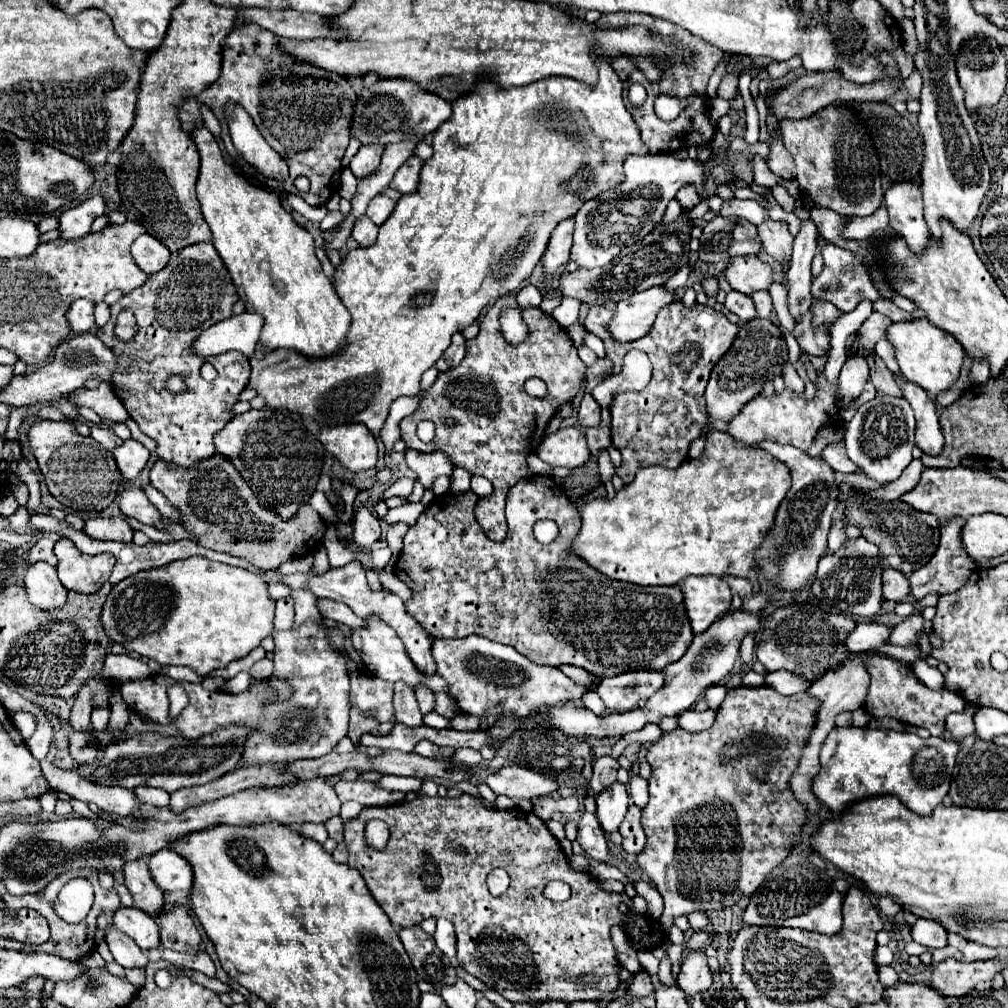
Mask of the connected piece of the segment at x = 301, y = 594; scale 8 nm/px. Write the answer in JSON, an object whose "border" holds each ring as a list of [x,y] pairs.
{"border":[[[309,589],[291,591],[291,597],[295,599],[295,625],[293,627],[299,627],[307,619],[319,619],[319,609],[315,605],[317,597]]]}

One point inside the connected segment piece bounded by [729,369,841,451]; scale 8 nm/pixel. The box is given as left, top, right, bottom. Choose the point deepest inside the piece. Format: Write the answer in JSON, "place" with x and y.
{"place":[786,417]}

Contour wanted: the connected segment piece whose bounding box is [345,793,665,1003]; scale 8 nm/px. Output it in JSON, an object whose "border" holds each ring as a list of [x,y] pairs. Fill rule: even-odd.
{"border":[[[463,793],[457,799],[417,795],[417,799],[399,805],[365,807],[355,819],[345,821],[345,845],[349,851],[347,865],[361,871],[371,895],[395,927],[413,927],[429,917],[449,919],[457,933],[459,963],[467,973],[501,993],[511,1003],[603,1001],[621,983],[621,961],[611,941],[611,927],[619,925],[635,951],[653,949],[665,939],[665,931],[657,919],[633,911],[631,897],[605,891],[597,877],[573,871],[559,841],[549,833],[545,823],[537,815],[519,807],[491,811],[469,793]],[[371,819],[381,819],[389,825],[391,837],[381,851],[365,843],[365,825]],[[457,847],[463,847],[467,855],[457,855]],[[495,867],[503,867],[511,877],[511,885],[501,897],[491,897],[485,885],[487,873]],[[553,879],[565,881],[571,887],[571,897],[567,901],[553,903],[543,897],[545,885]],[[621,903],[629,907],[629,913],[623,915],[619,911]]]}

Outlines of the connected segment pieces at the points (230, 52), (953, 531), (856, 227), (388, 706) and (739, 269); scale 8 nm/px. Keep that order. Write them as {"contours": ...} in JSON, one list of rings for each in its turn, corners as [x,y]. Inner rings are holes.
{"contours":[[[[239,23],[235,25],[223,41],[221,51],[221,75],[219,79],[207,87],[199,99],[211,107],[215,117],[221,123],[221,141],[229,151],[231,159],[239,159],[229,131],[225,129],[223,107],[227,101],[239,103],[255,121],[257,129],[265,137],[265,141],[287,161],[289,179],[283,183],[257,177],[261,185],[271,191],[285,191],[303,197],[309,205],[319,207],[325,205],[331,195],[339,191],[341,181],[341,159],[349,145],[347,129],[351,127],[351,113],[357,101],[357,95],[351,83],[339,75],[325,71],[317,65],[295,61],[295,57],[287,57],[281,51],[279,37],[259,25]],[[305,175],[311,181],[309,193],[301,193],[295,189],[295,177]]],[[[953,517],[951,521],[947,521],[941,527],[941,543],[937,553],[933,555],[933,559],[923,565],[921,569],[917,569],[915,573],[911,573],[909,581],[911,581],[911,595],[915,601],[923,599],[929,593],[937,593],[937,595],[945,595],[945,593],[955,593],[957,589],[961,589],[967,579],[971,577],[971,573],[975,571],[975,561],[965,553],[965,547],[961,543],[961,529],[965,525],[963,517]]],[[[881,205],[879,213],[871,215],[871,217],[857,217],[853,221],[847,223],[847,237],[851,239],[867,239],[871,233],[879,231],[879,229],[887,229],[889,227],[889,217],[887,217],[887,207]]],[[[347,657],[351,675],[351,705],[359,711],[373,715],[379,723],[393,719],[393,683],[379,681],[365,673],[359,673],[357,665]]],[[[757,255],[735,257],[733,261],[729,261],[723,275],[735,291],[745,293],[745,295],[769,289],[769,285],[773,283],[771,267],[763,263]]]]}

